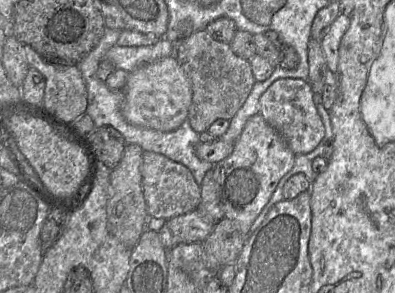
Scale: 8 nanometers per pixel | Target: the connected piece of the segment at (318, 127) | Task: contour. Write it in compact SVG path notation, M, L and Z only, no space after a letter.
M280 78L274 81L259 99L259 114L283 137L295 154L311 152L325 134L313 94L308 81L300 78Z

